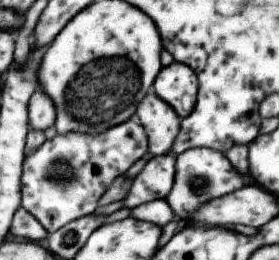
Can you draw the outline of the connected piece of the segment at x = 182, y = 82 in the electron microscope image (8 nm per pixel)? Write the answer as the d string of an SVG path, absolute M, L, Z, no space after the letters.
M173 62L162 67L153 85L155 95L170 105L181 119L188 118L194 111L199 79L188 65Z

